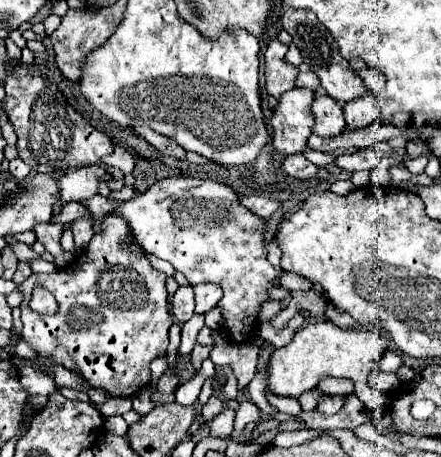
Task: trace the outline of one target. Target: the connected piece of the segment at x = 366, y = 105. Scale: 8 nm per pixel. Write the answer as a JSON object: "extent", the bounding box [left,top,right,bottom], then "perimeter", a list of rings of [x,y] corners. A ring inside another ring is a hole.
{"extent":[342,91,380,131],"perimeter":[[[370,91],[366,95],[362,95],[360,99],[346,103],[342,109],[344,109],[344,119],[346,119],[348,131],[364,129],[364,127],[372,125],[380,115],[378,105],[376,105],[376,97]]]}

